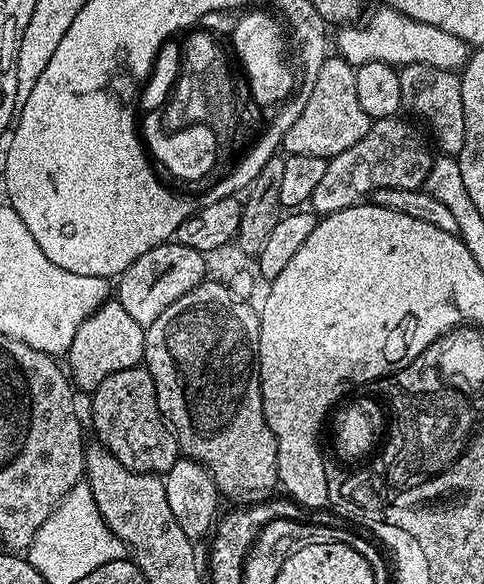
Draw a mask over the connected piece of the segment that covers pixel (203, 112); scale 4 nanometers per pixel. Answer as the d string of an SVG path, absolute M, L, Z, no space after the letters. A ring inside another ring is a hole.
M197 28L190 31L182 45L184 58L181 72L168 103L161 114L161 120L167 130L177 132L191 125L207 125L216 135L218 150L216 163L202 179L186 183L185 188L195 194L203 194L213 189L229 172L233 160L233 148L239 132L239 116L234 102L235 92L230 82L229 66L222 46L216 38ZM213 88L213 96L209 93Z

